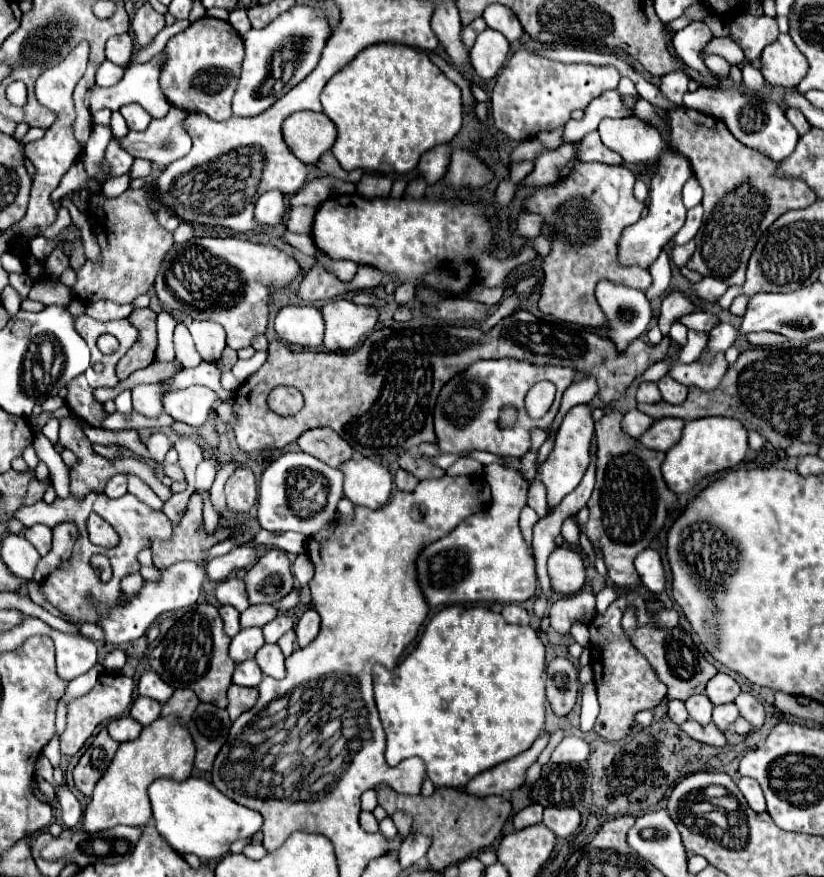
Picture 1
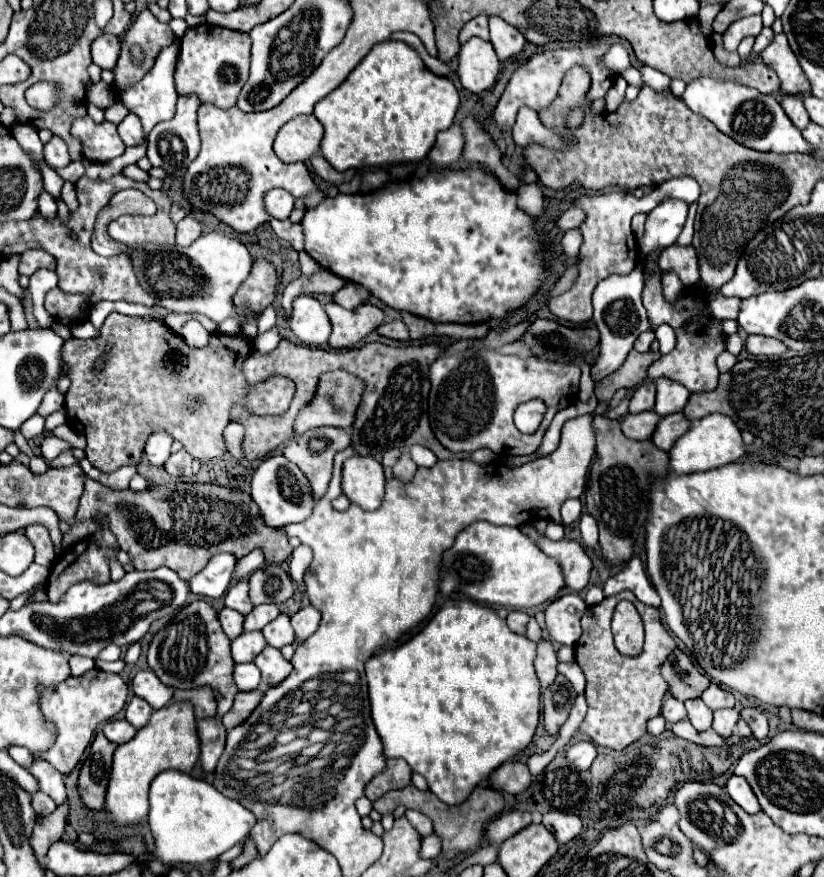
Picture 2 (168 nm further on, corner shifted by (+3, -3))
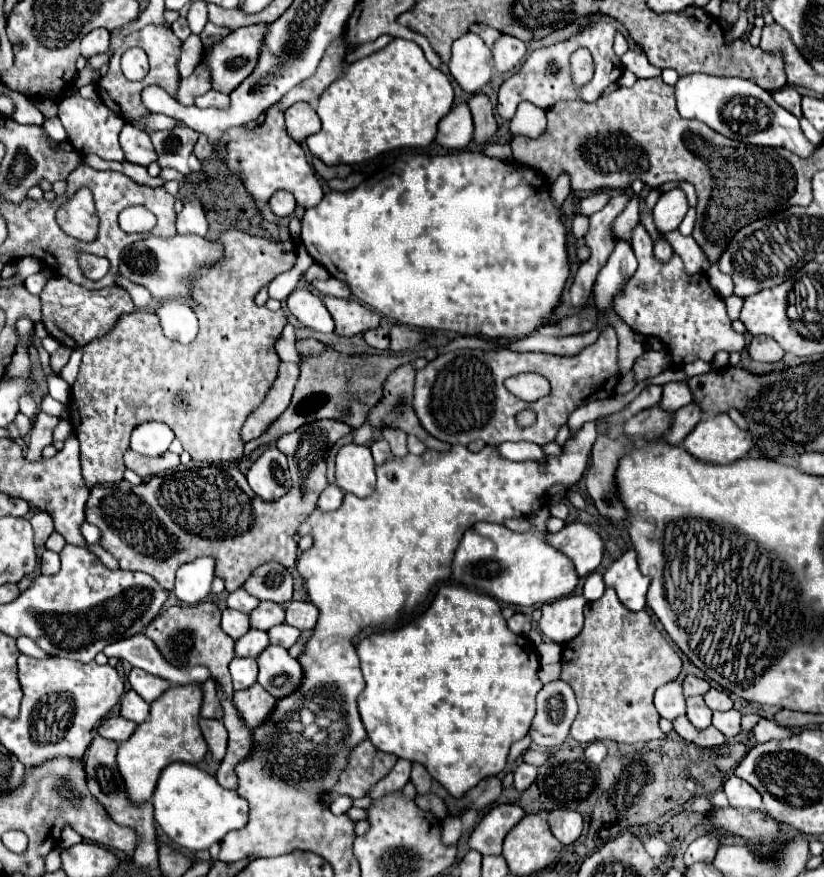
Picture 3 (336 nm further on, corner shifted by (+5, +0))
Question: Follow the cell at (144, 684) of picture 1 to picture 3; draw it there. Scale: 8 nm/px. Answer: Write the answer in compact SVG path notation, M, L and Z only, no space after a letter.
M131 669L129 683L131 683L131 689L137 691L147 703L155 701L163 691L169 689L169 681L159 679L159 677L155 677L143 669Z

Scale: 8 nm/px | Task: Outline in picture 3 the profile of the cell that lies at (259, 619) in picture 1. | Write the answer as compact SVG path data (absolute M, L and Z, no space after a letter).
M263 601L259 603L257 609L251 611L251 627L253 629L263 629L269 631L275 625L281 625L285 621L285 607L279 603L271 603L271 601Z

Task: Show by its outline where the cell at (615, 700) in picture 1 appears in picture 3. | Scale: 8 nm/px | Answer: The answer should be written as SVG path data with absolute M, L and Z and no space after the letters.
M607 589L601 599L585 603L585 625L583 631L571 641L561 645L561 681L569 683L577 695L579 713L571 725L571 737L579 743L593 741L619 741L619 743L641 743L663 739L665 733L659 729L659 713L653 705L653 693L657 687L673 681L677 677L677 667L681 673L681 659L673 651L673 647L663 639L663 635L655 629L649 613L629 611L617 597L615 589Z

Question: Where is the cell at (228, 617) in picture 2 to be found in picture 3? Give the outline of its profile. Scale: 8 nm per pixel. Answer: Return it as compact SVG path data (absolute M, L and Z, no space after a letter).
M225 609L223 611L223 621L221 627L227 635L231 635L231 639L239 639L241 635L245 635L251 627L249 627L249 615L235 611L235 609Z

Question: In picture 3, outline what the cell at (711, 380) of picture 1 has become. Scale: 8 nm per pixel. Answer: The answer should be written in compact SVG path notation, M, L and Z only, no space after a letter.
M641 223L633 227L631 247L635 251L639 267L635 275L623 283L623 289L615 295L613 305L615 313L635 333L661 339L677 367L683 367L697 359L709 363L717 351L741 353L746 346L745 337L733 331L725 301L713 291L705 273L685 273L683 261L675 253L670 261L661 263L655 258L653 241Z

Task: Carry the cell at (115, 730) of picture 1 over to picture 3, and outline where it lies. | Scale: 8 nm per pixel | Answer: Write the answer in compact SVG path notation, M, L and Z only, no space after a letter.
M109 717L109 719L105 719L105 721L99 725L97 733L99 733L101 737L105 737L105 739L113 739L113 741L117 741L117 743L123 743L123 741L127 741L127 739L133 735L135 727L137 727L137 723L133 723L133 721L129 721L129 719Z

